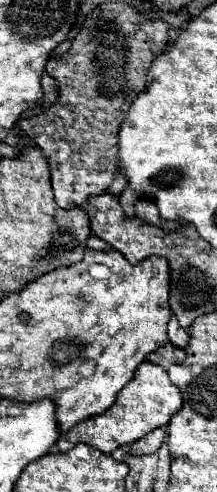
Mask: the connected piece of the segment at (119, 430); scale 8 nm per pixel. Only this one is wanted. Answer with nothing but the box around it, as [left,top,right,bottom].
[58,361,182,453]

